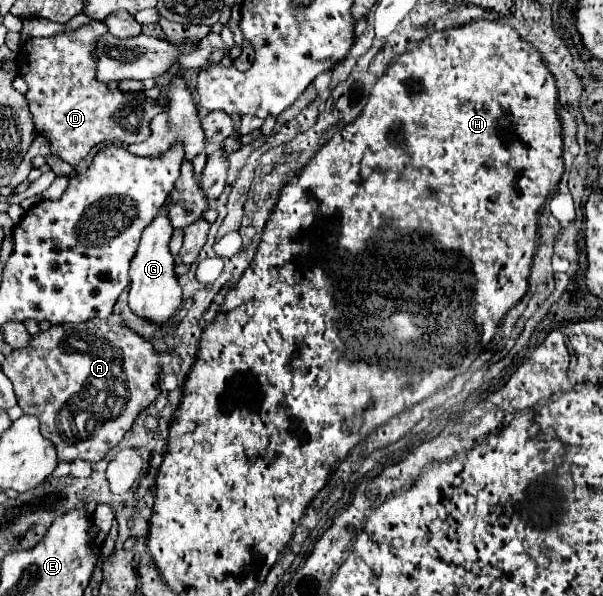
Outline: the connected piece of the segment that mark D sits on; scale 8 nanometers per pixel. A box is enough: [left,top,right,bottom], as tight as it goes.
[16,23,164,167]

